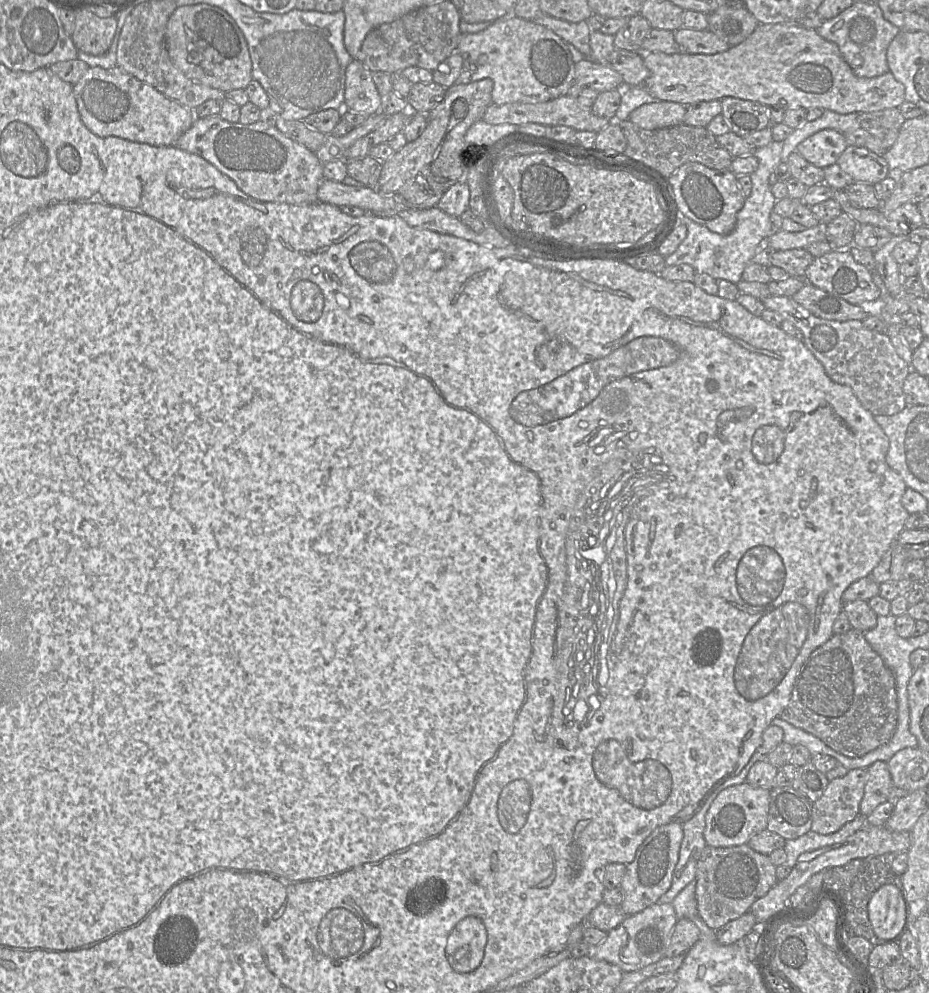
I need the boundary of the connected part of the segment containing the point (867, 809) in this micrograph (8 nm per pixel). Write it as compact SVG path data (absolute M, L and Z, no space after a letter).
M876 761L867 768L868 779L860 803L860 815L868 816L885 801L892 799L892 778L888 763Z

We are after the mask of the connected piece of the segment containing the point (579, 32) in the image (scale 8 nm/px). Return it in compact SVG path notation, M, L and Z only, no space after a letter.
M540 15L533 20L562 38L565 43L574 45L585 58L591 54L590 48L590 29L586 20L572 23L549 15Z

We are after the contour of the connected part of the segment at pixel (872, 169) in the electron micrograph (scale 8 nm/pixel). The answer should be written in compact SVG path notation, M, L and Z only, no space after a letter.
M847 146L836 163L852 182L874 185L885 179L889 173L883 156L856 146Z

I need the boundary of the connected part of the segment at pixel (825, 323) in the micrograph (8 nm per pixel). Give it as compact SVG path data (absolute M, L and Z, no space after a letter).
M770 296L759 299L803 333L803 342L823 365L826 374L838 384L849 386L862 406L873 416L891 416L906 406L903 384L910 373L909 365L897 354L889 337L866 329L862 321L825 320L810 313L791 297Z

